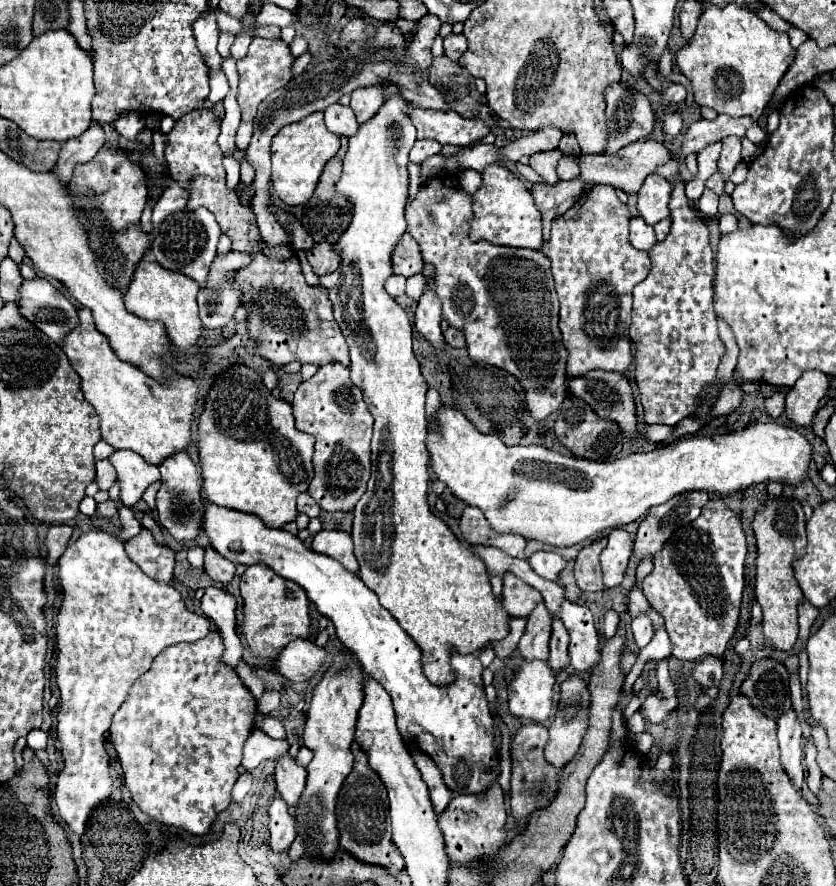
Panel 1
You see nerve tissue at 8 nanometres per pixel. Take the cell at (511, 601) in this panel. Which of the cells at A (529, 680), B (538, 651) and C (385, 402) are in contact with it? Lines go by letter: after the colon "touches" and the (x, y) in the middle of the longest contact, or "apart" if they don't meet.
A: apart
B: touches (534, 607)
C: touches (504, 608)

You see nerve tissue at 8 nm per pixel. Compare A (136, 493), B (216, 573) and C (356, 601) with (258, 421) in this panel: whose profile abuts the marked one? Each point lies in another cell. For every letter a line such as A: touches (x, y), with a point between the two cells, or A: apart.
A: apart
B: apart
C: touches (244, 512)

